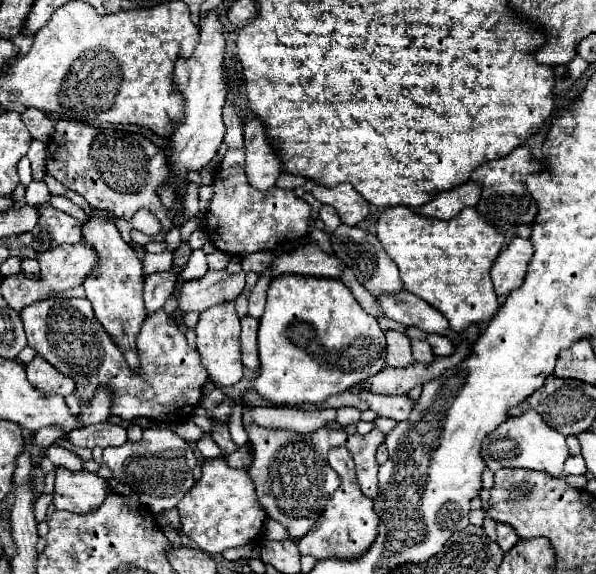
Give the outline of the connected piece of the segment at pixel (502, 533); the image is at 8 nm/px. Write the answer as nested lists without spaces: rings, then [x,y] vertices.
[[[497,524],[497,544],[501,546],[503,552],[509,552],[517,542],[519,538],[513,528],[509,528],[507,524]]]

